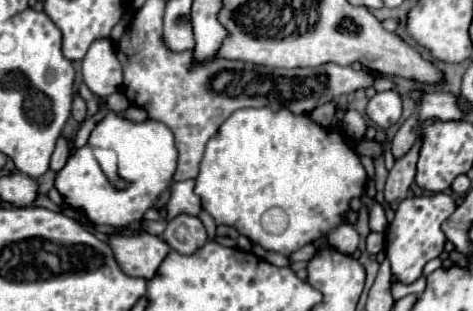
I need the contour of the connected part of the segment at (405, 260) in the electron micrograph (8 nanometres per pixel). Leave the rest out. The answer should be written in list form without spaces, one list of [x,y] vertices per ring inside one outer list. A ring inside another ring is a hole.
[[[447,193],[409,197],[399,203],[395,209],[395,219],[387,229],[387,245],[385,253],[391,263],[391,273],[405,285],[415,283],[423,275],[423,267],[427,261],[437,259],[445,249],[445,233],[441,231],[441,223],[457,209],[455,199]]]

